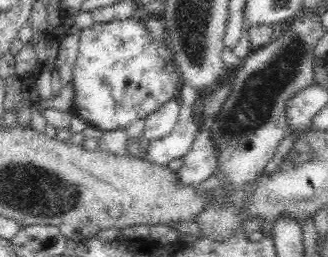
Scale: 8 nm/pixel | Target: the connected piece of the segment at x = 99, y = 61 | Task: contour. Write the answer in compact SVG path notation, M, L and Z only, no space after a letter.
M139 18L95 23L81 31L77 62L74 65L74 113L101 131L125 129L134 119L146 119L164 103L174 99L182 77L172 61L165 61L158 48L161 45Z

